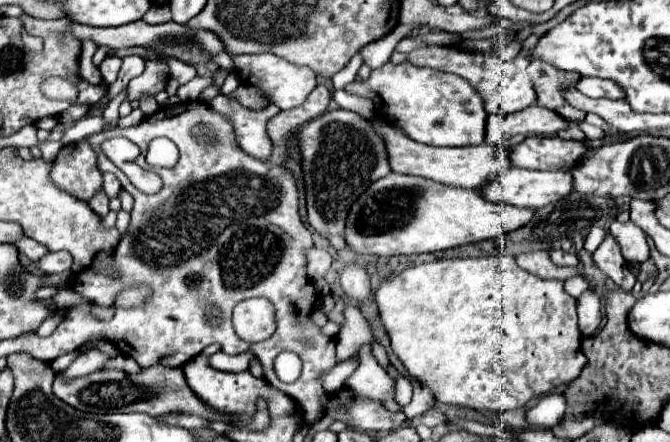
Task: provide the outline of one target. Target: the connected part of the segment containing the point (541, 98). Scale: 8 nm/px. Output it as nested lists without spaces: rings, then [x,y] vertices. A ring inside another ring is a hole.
[[[533,61],[527,67],[527,73],[535,85],[537,91],[537,105],[547,107],[555,113],[559,113],[563,119],[567,119],[569,123],[583,123],[585,121],[585,113],[579,109],[573,109],[565,103],[565,99],[559,93],[559,87],[569,87],[575,83],[575,79],[579,79],[581,75],[577,73],[563,73],[553,69],[551,65]]]

